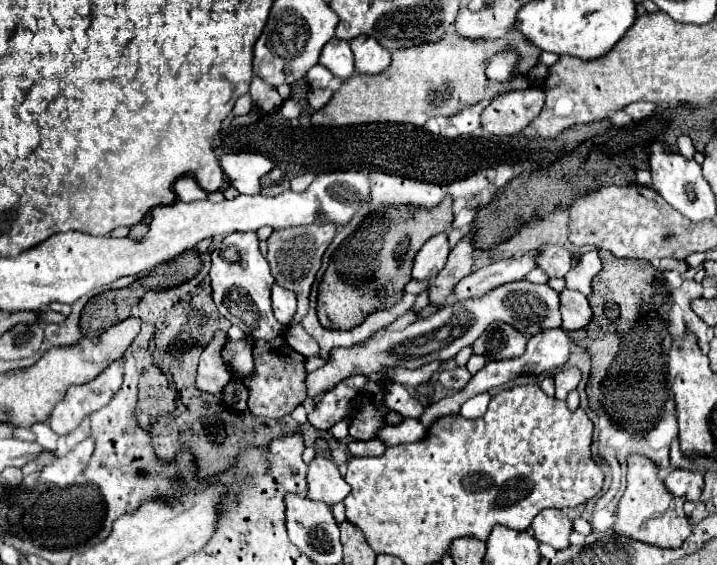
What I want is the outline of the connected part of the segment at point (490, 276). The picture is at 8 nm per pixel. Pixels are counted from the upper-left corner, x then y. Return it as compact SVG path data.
M534 251L518 259L500 259L488 267L482 267L466 275L466 279L462 279L458 287L454 287L454 295L450 297L450 303L462 301L462 299L474 299L474 297L478 299L486 295L486 291L492 291L502 283L522 281L532 269L534 269Z

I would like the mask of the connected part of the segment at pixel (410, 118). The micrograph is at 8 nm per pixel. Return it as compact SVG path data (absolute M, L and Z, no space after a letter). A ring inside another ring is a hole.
M508 29L500 39L466 39L458 33L448 33L436 43L422 43L410 49L398 49L392 53L392 63L386 71L378 75L354 73L342 83L334 97L320 111L312 115L312 125L342 127L342 125L362 125L362 123L410 123L422 127L434 115L456 115L466 105L476 105L480 101L490 101L506 91L522 91L530 87L528 73L540 61L542 51L534 43L526 43L518 31ZM512 45L520 53L520 75L510 83L492 83L486 79L486 65L494 53Z

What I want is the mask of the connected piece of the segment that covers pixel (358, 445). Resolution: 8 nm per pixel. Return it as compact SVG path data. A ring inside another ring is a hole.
M370 439L370 441L352 441L352 443L348 443L348 451L354 457L376 457L376 455L382 455L386 451L386 447L378 439Z

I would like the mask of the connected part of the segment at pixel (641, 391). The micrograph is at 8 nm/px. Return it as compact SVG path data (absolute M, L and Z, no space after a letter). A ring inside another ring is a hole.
M600 251L602 269L592 279L592 295L588 297L588 303L594 311L594 319L586 329L570 331L570 339L582 347L588 349L592 357L592 371L590 381L586 385L590 409L596 413L606 413L618 427L626 429L634 435L646 435L650 433L656 423L664 415L664 405L670 397L670 385L668 385L668 351L670 351L670 309L672 309L672 297L666 289L664 279L660 273L652 267L648 261L640 259L618 259L610 255L610 251Z

